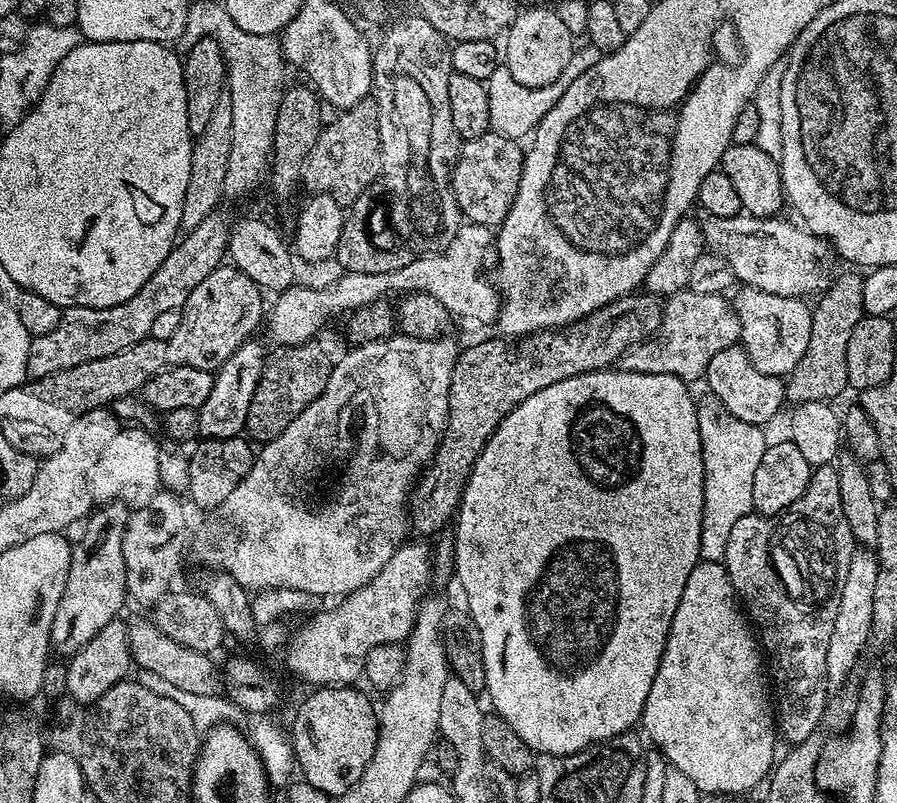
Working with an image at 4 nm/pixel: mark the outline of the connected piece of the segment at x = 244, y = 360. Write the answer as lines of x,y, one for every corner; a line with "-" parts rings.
253,338
238,346
238,350
226,358
224,365
216,369
210,395
197,411
197,430
203,439
234,438
247,429
250,402
254,398
254,390
258,390
266,359
266,348
258,340

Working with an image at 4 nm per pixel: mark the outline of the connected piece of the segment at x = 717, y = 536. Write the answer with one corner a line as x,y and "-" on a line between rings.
711,394
696,400
698,426
702,438
702,464
704,466
704,510
702,512
701,560
723,561
730,530
738,518
753,511
754,474
762,463
770,440
764,437
765,429
758,424
734,418

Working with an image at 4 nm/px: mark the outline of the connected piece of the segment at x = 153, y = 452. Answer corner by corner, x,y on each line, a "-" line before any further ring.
121,427
113,441
102,450
92,471
93,499
100,504
119,500
131,509
141,508
161,491
161,459
161,445
146,429

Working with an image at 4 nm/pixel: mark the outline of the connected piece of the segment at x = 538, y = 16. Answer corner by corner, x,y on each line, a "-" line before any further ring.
551,7
517,11
516,21
508,27
506,39
508,41
502,44
503,67
510,70
514,82
531,88
541,88
560,77
574,51
574,37

